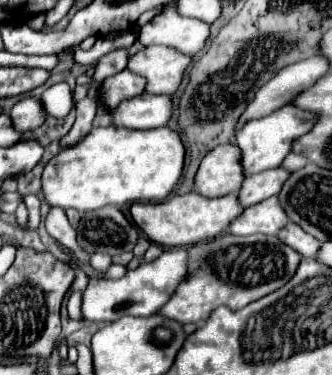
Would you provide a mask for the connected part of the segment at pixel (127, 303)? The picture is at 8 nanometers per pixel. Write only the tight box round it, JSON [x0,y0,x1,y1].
[82,248,188,322]

